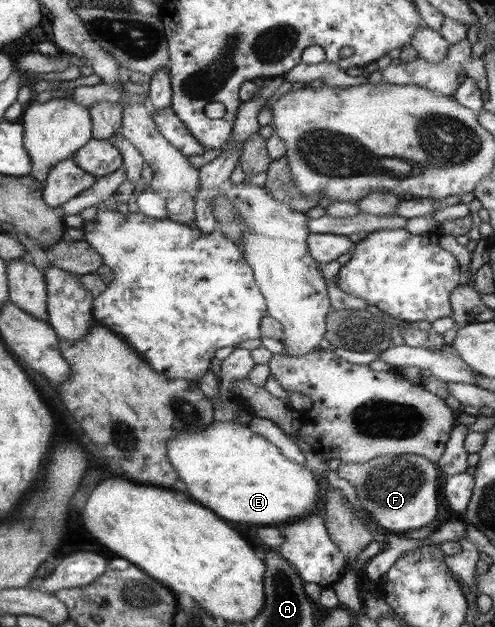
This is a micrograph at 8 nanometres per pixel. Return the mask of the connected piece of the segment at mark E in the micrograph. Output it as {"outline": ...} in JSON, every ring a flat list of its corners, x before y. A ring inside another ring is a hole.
{"outline":[[216,421,202,432,178,434,168,440,167,454,190,496,230,522,272,527,290,524,318,512,322,502,316,473,282,456,248,425]]}

